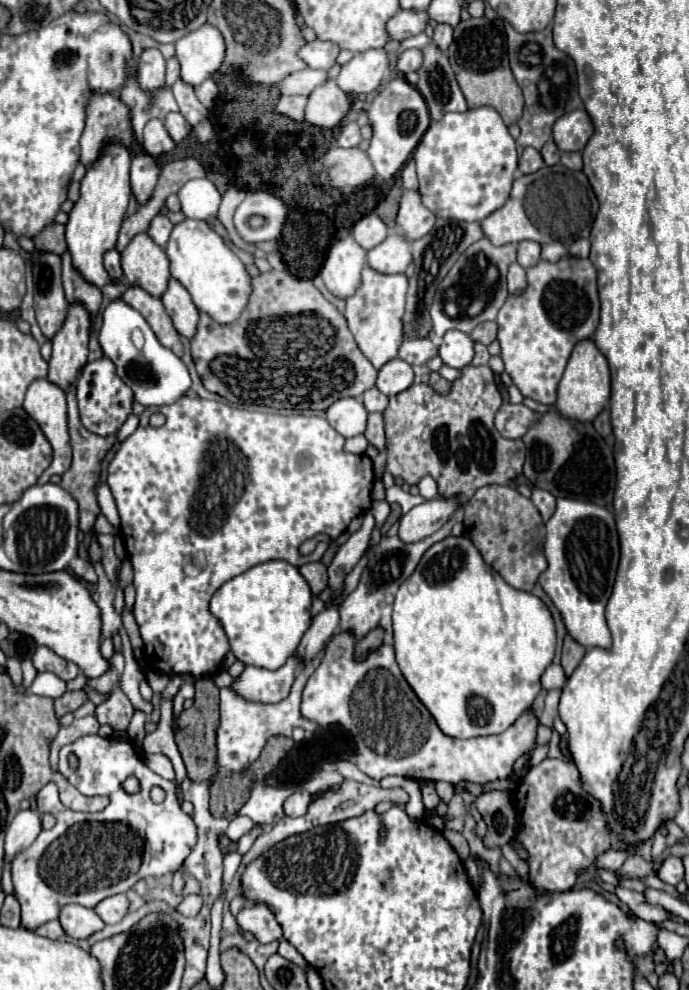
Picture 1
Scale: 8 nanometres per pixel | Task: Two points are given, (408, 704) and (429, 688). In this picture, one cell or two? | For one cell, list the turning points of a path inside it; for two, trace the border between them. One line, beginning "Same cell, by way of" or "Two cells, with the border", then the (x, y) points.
Two cells, with the border (397, 663), (404, 678), (412, 687), (420, 702), (426, 706), (428, 712), (434, 717), (441, 730)

